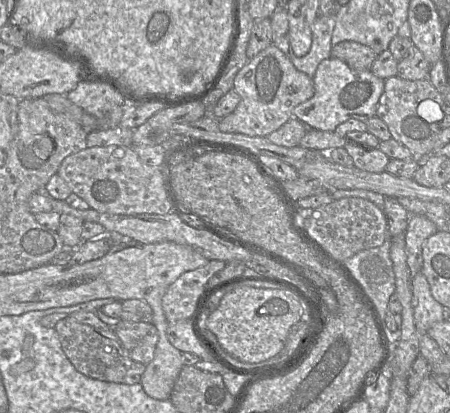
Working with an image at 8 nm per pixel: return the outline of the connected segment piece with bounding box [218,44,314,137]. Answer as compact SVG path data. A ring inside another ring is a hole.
M273 44L248 60L236 75L233 89L240 96L240 101L230 114L218 121L218 128L221 132L242 133L251 137L267 137L270 133L279 129L292 117L293 109L310 99L314 94L312 78L297 70L289 57Z

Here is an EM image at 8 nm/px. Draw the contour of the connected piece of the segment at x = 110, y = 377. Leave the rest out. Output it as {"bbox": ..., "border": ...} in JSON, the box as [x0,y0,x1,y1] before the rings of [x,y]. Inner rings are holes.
{"bbox":[54,317,146,385],"border":[[[69,317],[61,319],[54,327],[61,347],[74,368],[83,375],[113,383],[133,385],[140,383],[146,365],[129,357],[114,329],[94,328]]]}

